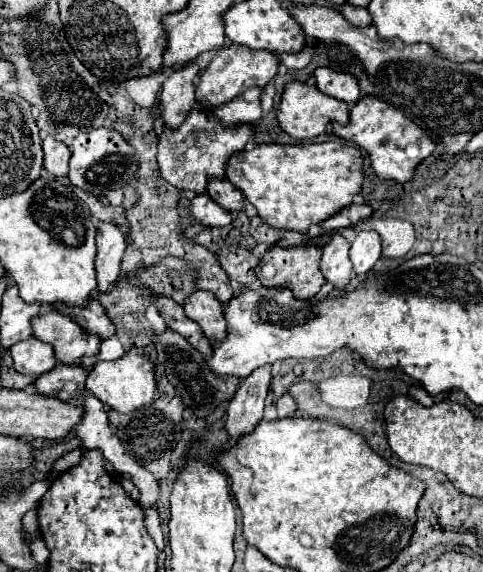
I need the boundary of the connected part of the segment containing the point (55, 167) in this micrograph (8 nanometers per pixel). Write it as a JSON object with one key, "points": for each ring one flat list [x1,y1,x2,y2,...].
{"points":[[45,137,43,153,45,153,45,169,53,175,65,177,69,171,69,157,71,157,69,147,53,137]]}

